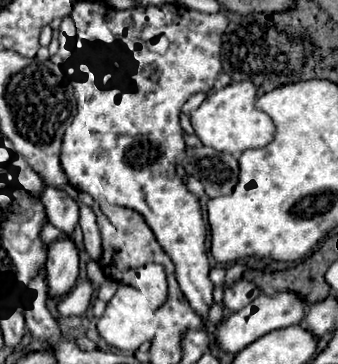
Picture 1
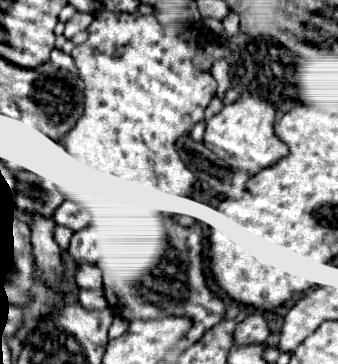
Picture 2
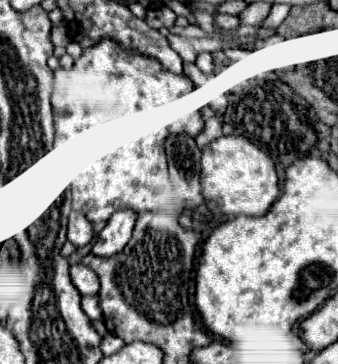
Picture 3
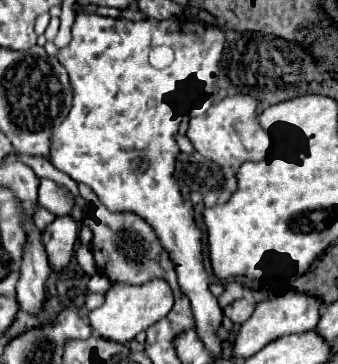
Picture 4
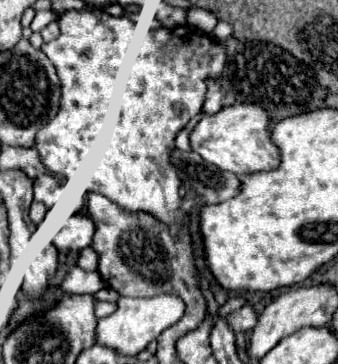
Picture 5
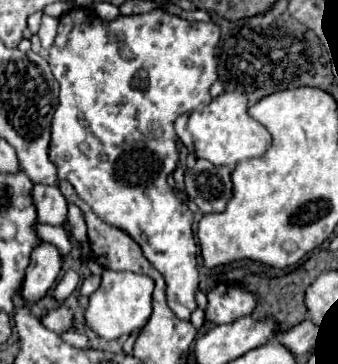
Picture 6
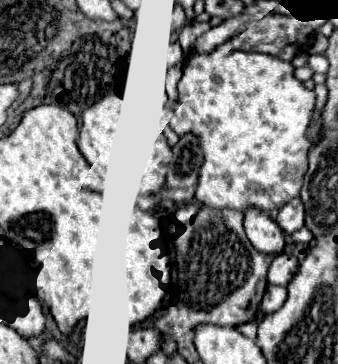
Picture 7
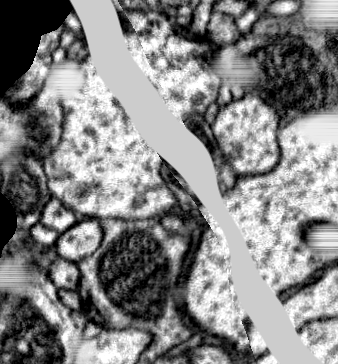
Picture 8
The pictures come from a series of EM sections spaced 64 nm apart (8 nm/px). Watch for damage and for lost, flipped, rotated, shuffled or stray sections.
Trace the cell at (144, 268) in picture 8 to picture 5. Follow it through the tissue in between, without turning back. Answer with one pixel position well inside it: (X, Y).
(139, 257)

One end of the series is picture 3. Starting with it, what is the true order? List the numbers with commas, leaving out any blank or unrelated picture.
3, 7, 8, 2, 5, 4, 1, 6

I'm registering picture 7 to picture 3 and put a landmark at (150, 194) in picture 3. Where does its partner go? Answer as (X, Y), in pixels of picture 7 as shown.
(223, 185)

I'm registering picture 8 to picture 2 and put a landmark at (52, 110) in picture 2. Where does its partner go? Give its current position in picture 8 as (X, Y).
(34, 138)

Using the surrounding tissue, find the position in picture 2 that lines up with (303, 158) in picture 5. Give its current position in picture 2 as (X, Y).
(310, 142)

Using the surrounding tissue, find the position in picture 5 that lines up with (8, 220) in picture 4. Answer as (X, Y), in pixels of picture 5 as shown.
(3, 217)

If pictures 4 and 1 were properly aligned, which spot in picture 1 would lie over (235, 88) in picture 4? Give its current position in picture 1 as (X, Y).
(232, 78)

